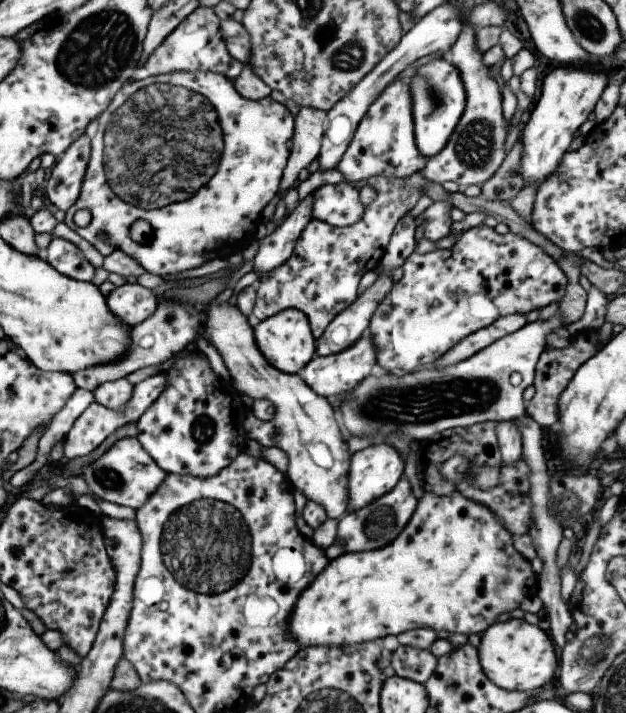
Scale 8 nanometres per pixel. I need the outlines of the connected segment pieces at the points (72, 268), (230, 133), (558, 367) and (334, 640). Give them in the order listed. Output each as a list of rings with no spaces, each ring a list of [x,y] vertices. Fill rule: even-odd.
[[[52,237],[49,246],[43,251],[43,257],[54,270],[64,276],[78,281],[91,281],[94,278],[94,266],[71,241]]]
[[[202,71],[173,72],[157,77],[146,76],[144,79],[132,80],[124,84],[110,102],[110,106],[98,116],[98,126],[96,135],[91,139],[91,157],[81,186],[80,196],[65,212],[65,223],[68,228],[74,230],[84,240],[88,240],[102,256],[107,257],[115,250],[121,250],[130,258],[134,258],[138,264],[142,264],[144,270],[161,277],[172,276],[172,274],[180,274],[184,270],[198,268],[198,266],[202,266],[202,264],[206,264],[208,260],[214,260],[214,258],[227,259],[227,257],[240,252],[240,250],[247,254],[250,253],[250,250],[253,250],[255,247],[253,245],[254,232],[261,224],[262,210],[280,192],[280,182],[293,146],[294,116],[284,104],[278,103],[272,97],[266,97],[258,101],[246,100],[234,88],[233,79],[227,78],[223,74]],[[82,208],[86,208],[91,214],[91,220],[86,227],[78,227],[74,222],[74,214]],[[138,220],[148,222],[150,228],[152,228],[152,234],[144,242],[136,242],[130,236],[130,228]]]
[[[597,330],[578,333],[571,338],[568,347],[558,349],[546,349],[540,355],[538,364],[535,368],[535,395],[529,400],[526,405],[527,413],[532,417],[540,426],[550,428],[554,426],[558,414],[556,414],[556,402],[562,396],[562,392],[568,388],[568,384],[576,371],[592,356],[595,355],[606,343],[598,340]]]
[[[425,492],[420,500],[410,522],[404,530],[394,539],[392,544],[383,546],[382,550],[372,550],[372,552],[360,552],[360,554],[342,553],[330,561],[330,564],[314,578],[314,582],[300,594],[290,618],[288,618],[288,636],[302,648],[312,648],[312,646],[348,646],[370,641],[382,641],[378,638],[386,636],[398,636],[402,632],[408,632],[414,628],[432,628],[432,630],[448,630],[455,634],[462,633],[469,637],[471,634],[483,634],[503,612],[510,613],[516,608],[526,608],[534,606],[539,594],[539,575],[532,570],[531,560],[518,552],[514,547],[512,534],[502,526],[502,522],[490,514],[490,510],[474,500],[464,498],[460,492],[454,492],[450,496],[438,496],[432,492]]]

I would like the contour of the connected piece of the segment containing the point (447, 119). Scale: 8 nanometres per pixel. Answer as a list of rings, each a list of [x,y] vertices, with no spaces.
[[[442,58],[422,65],[416,74],[408,78],[410,96],[412,96],[412,116],[414,116],[414,134],[416,146],[427,159],[436,156],[446,148],[450,135],[460,122],[466,106],[466,89],[462,84],[460,72]]]

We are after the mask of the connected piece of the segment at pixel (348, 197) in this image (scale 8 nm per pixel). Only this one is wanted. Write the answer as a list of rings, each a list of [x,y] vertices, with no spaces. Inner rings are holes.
[[[350,182],[319,186],[314,194],[312,219],[328,222],[332,226],[352,226],[364,216],[360,191]]]

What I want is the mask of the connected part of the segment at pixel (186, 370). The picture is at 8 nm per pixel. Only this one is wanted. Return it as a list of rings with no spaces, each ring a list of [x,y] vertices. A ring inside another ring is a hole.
[[[188,350],[164,368],[166,388],[144,414],[137,420],[137,438],[144,450],[158,463],[167,474],[192,475],[198,478],[212,478],[220,474],[226,466],[236,460],[245,450],[248,434],[245,420],[250,410],[242,403],[241,392],[233,388],[231,383],[220,380],[210,367],[208,357]]]

